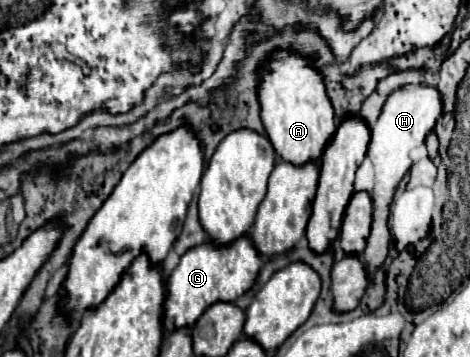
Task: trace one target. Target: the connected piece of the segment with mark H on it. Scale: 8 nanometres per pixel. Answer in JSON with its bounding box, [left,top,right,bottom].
[360,84,442,280]

